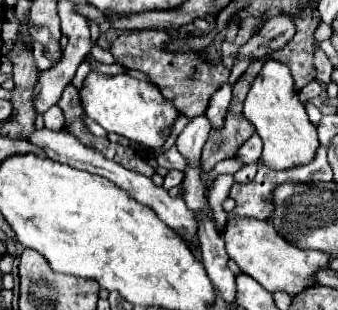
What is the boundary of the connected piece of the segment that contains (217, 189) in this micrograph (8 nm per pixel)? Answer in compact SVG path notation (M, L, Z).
M231 174L219 175L213 181L209 192L208 201L213 210L216 229L219 233L223 232L227 221L227 213L222 208L222 201L225 201L228 197L228 191L230 191L232 183L234 183L234 177Z

